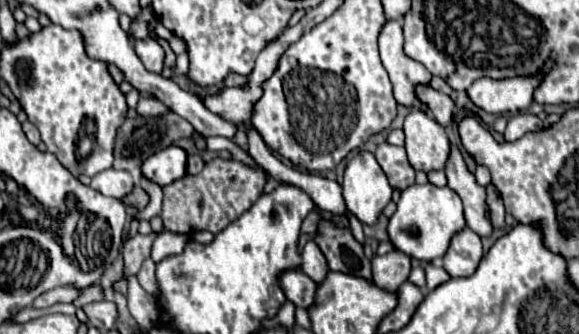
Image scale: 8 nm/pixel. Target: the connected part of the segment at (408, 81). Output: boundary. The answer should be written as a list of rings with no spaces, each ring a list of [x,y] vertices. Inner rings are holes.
[[[385,20],[381,34],[379,34],[379,52],[381,62],[387,68],[389,80],[393,84],[393,96],[403,106],[417,106],[427,110],[415,98],[415,86],[419,82],[429,84],[431,74],[427,68],[403,52],[403,30],[399,20]]]

